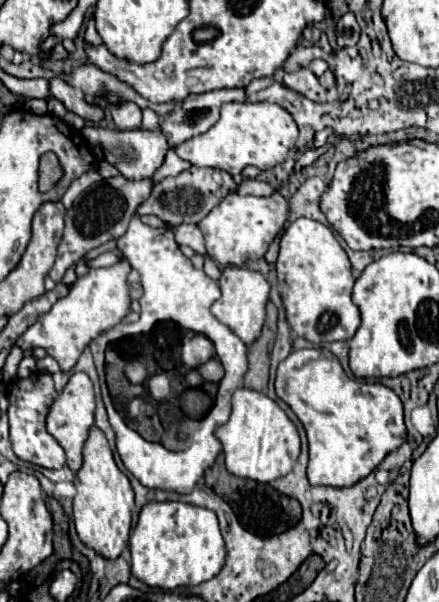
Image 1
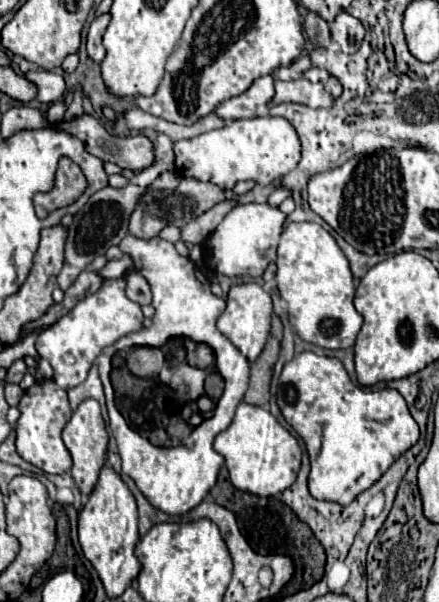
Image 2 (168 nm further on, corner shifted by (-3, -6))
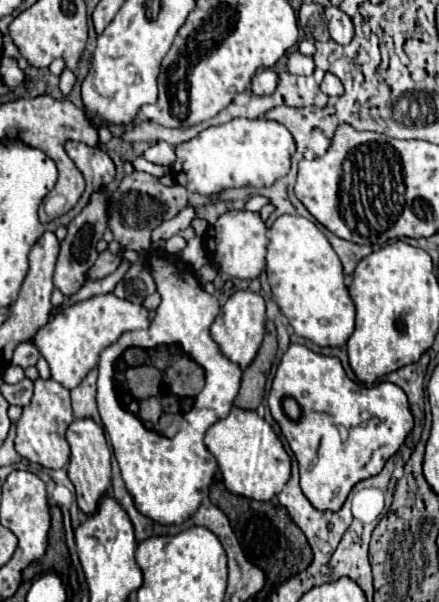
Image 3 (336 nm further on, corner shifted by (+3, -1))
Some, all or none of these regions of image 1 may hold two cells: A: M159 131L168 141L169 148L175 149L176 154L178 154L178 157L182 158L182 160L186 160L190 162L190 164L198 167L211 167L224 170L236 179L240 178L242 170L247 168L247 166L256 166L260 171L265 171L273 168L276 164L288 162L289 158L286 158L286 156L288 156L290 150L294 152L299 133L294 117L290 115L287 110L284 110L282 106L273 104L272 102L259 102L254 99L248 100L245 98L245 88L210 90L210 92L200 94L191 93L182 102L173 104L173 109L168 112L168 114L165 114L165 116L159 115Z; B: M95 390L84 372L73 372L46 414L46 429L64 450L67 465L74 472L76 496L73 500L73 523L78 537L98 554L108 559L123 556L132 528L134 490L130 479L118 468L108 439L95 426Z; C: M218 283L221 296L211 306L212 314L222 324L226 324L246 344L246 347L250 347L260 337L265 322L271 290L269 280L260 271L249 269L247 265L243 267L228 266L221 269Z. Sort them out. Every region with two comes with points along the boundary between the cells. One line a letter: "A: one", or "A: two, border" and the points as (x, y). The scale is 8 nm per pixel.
A: two, border (247, 100), (225, 102), (220, 107), (219, 118), (209, 128), (186, 139), (176, 149)
B: two, border (94, 425), (87, 431), (81, 450), (82, 461), (74, 473)
C: one

